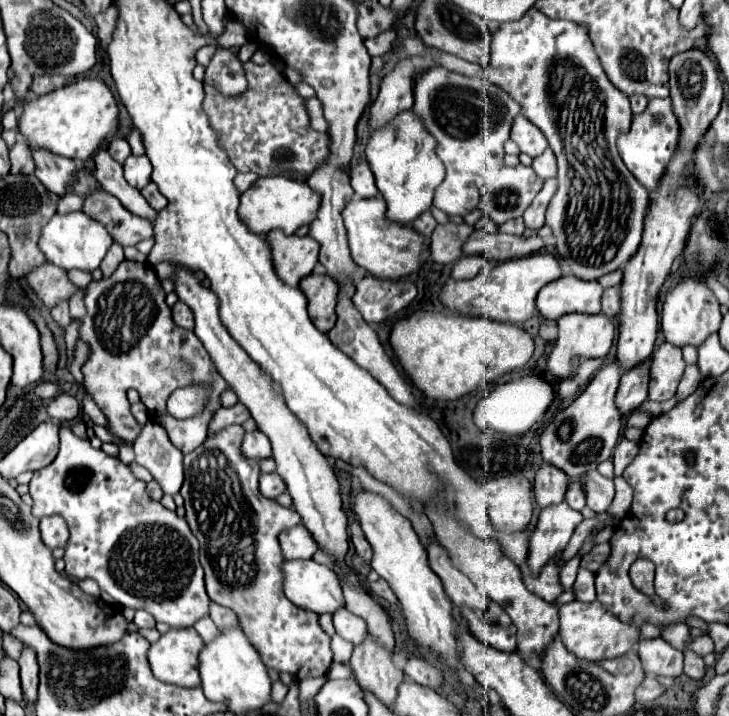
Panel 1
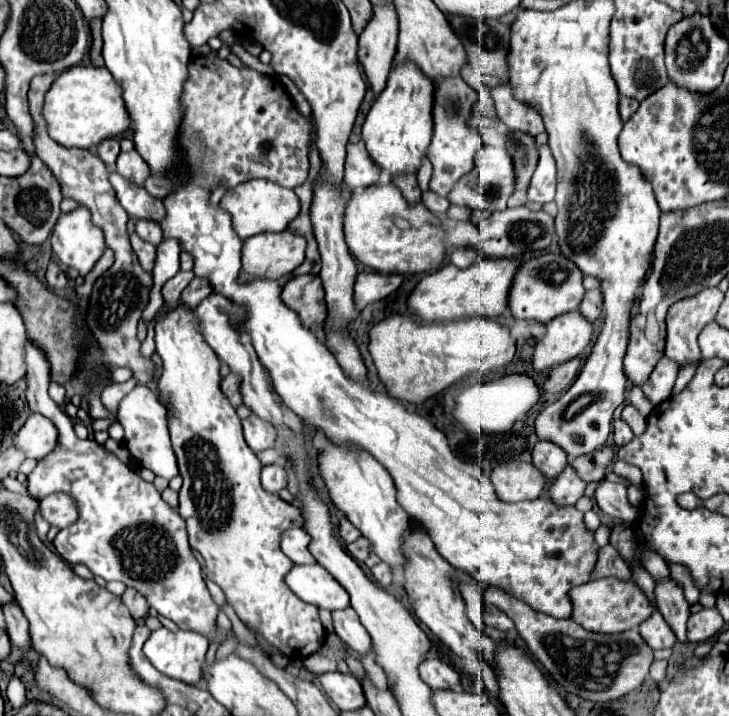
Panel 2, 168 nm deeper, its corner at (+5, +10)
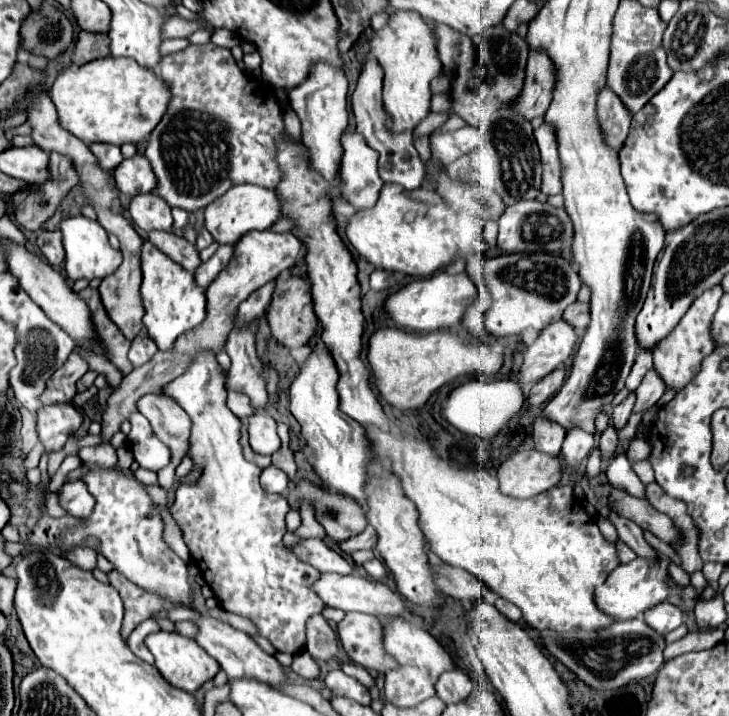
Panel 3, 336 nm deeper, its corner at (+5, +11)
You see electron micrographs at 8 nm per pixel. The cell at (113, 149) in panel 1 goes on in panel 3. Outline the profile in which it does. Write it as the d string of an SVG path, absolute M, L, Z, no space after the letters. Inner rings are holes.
M94 143L94 145L88 145L88 149L94 153L96 161L98 161L98 163L102 165L102 169L106 169L106 171L116 169L116 167L120 165L120 161L124 159L118 145L110 145L110 143Z

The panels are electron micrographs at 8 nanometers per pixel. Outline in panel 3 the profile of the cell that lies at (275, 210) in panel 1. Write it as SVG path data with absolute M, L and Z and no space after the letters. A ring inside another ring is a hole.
M234 185L228 193L212 201L204 209L204 229L210 231L214 241L234 245L242 235L254 229L268 229L280 219L280 199L276 191L258 185Z

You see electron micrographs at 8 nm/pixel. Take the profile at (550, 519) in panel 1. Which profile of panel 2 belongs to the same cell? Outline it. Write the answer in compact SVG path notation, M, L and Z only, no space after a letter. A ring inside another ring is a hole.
M566 466L562 476L558 476L550 484L546 498L550 502L554 502L556 506L574 506L578 502L578 498L584 494L584 488L586 488L586 484L576 476L576 472L570 466Z

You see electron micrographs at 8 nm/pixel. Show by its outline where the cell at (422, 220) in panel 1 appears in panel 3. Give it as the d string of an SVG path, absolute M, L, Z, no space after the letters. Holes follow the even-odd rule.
M370 57L364 65L358 85L352 93L352 111L356 117L356 131L366 139L366 143L378 151L378 173L384 183L398 183L406 189L418 189L424 181L424 163L418 157L418 151L412 145L412 133L390 133L386 129L386 111L382 109L382 69L380 65Z

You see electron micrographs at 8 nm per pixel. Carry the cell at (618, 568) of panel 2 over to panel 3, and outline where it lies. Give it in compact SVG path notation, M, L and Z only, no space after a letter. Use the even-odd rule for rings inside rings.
M616 541L616 549L618 549L618 557L620 557L620 563L630 563L632 559L636 559L638 555L630 549L630 547L626 547L626 543L624 541Z

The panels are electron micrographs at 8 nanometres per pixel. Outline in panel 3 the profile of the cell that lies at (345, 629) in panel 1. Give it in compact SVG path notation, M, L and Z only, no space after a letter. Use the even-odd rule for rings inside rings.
M346 613L338 623L338 637L350 661L368 671L386 673L398 663L382 647L382 621L366 613Z

